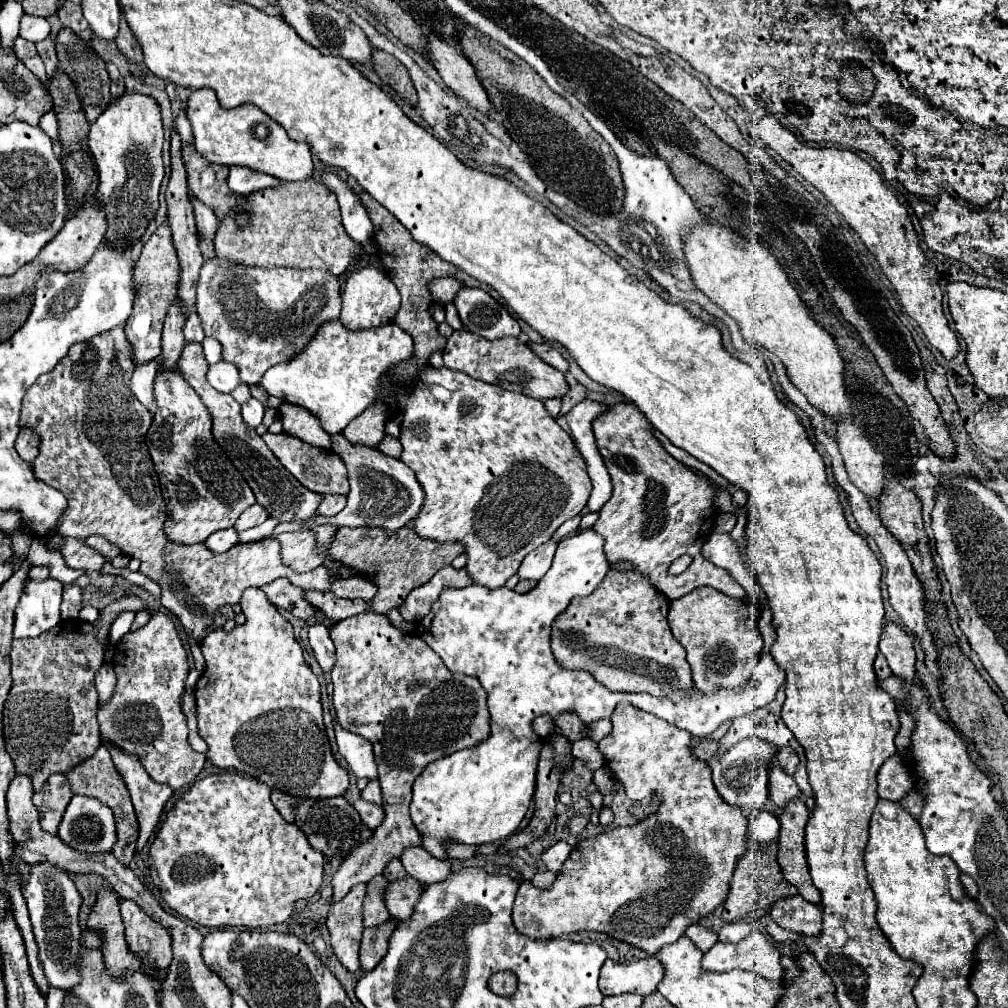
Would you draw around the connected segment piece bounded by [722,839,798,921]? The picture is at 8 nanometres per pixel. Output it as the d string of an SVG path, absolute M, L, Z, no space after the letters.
M748 841L748 853L744 853L738 861L738 867L734 871L732 883L730 883L730 895L724 903L724 921L738 921L744 919L748 913L752 911L760 911L760 909L768 909L774 901L782 899L782 897L792 897L798 893L796 887L792 887L782 871L780 865L776 861L776 851L778 851L778 843L770 843L768 847L758 847L754 845L754 841Z

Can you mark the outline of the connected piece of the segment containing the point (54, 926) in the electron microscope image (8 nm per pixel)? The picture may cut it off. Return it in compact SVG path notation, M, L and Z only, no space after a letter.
M46 861L30 865L30 873L22 883L22 893L28 903L34 937L40 949L38 959L44 967L44 975L52 987L70 991L80 981L80 977L76 975L76 957L80 953L80 943L82 943L82 929L78 925L78 911L82 905L82 897L74 881L70 879L70 873Z

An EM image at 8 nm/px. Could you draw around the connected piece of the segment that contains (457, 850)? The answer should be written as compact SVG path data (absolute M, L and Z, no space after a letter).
M448 842L445 846L450 859L470 859L476 853L476 847L472 845L462 845L462 843Z

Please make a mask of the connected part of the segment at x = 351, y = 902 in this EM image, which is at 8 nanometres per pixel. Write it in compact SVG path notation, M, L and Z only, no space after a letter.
M354 885L350 893L346 893L340 901L330 905L328 911L328 931L330 931L330 943L338 957L338 961L350 971L360 973L360 937L364 931L362 925L362 901L366 897L366 885Z

